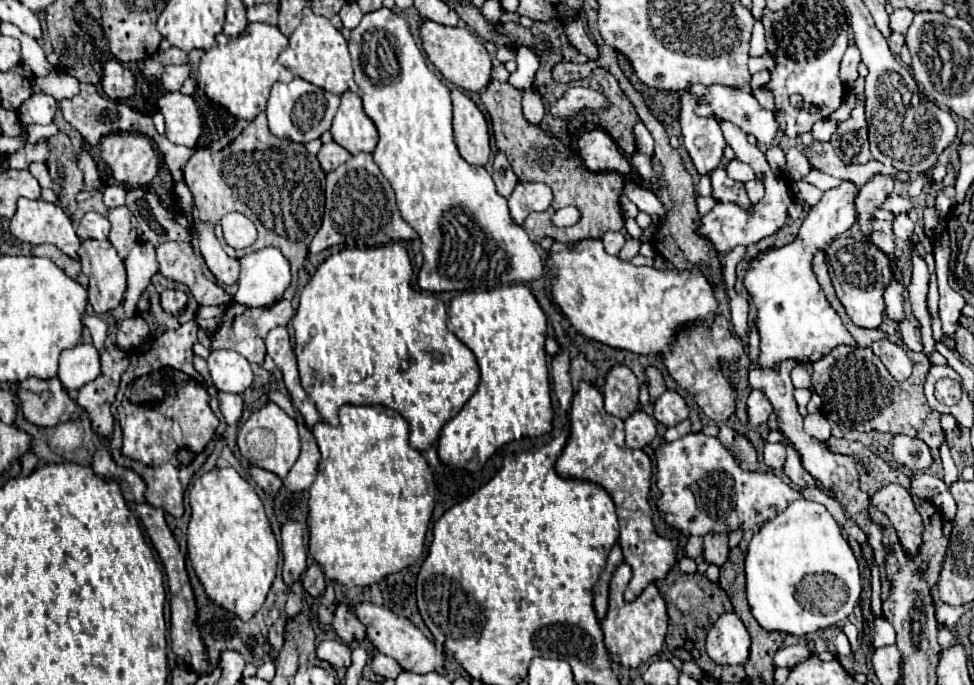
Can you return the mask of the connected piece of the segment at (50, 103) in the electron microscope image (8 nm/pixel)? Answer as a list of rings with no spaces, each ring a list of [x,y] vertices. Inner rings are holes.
[[[34,92],[20,108],[18,116],[22,124],[50,124],[58,110],[56,100],[50,94]]]

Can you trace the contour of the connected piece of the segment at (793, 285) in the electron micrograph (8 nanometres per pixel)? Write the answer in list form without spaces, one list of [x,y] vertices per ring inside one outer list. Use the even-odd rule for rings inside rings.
[[[844,182],[840,188],[828,190],[822,200],[812,206],[808,218],[802,222],[796,240],[788,246],[762,252],[752,260],[746,272],[744,286],[756,304],[756,326],[760,332],[760,364],[774,366],[786,358],[794,358],[800,364],[816,362],[830,354],[832,348],[846,345],[856,348],[856,340],[844,328],[840,316],[830,306],[812,270],[812,258],[818,250],[824,250],[834,238],[850,230],[856,222],[854,216],[854,184]]]

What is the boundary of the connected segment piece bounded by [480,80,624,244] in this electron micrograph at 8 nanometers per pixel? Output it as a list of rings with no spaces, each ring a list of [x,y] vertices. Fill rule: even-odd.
[[[492,80],[488,84],[488,88],[480,94],[480,98],[482,98],[482,104],[492,118],[492,130],[494,130],[496,146],[502,154],[506,154],[506,158],[508,158],[514,174],[518,176],[518,180],[520,182],[544,182],[554,192],[554,204],[546,212],[528,214],[528,218],[524,222],[524,230],[526,230],[526,234],[530,236],[532,242],[542,242],[546,236],[550,236],[552,240],[568,244],[568,242],[580,242],[580,240],[586,240],[586,238],[602,238],[608,230],[620,232],[624,228],[624,216],[622,216],[622,206],[620,206],[620,196],[622,196],[622,190],[624,190],[622,174],[618,174],[618,172],[590,172],[572,146],[566,146],[562,140],[550,136],[542,126],[530,124],[524,118],[522,106],[520,106],[522,90],[514,90],[514,86],[510,86],[508,82],[502,84],[498,80]],[[564,206],[576,206],[582,212],[582,220],[578,224],[570,226],[570,228],[556,228],[554,222],[552,222],[552,216],[554,216],[556,210],[560,210]]]

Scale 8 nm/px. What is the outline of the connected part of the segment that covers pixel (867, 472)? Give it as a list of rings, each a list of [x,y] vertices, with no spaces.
[[[834,436],[830,440],[826,440],[826,444],[832,452],[850,454],[850,456],[856,458],[856,466],[858,466],[858,472],[860,472],[860,488],[864,492],[868,492],[868,496],[872,496],[878,488],[882,488],[890,482],[902,484],[903,487],[910,489],[908,478],[900,470],[892,468],[878,454],[870,452],[864,444],[852,442],[852,440],[846,440],[846,438],[834,438]]]

